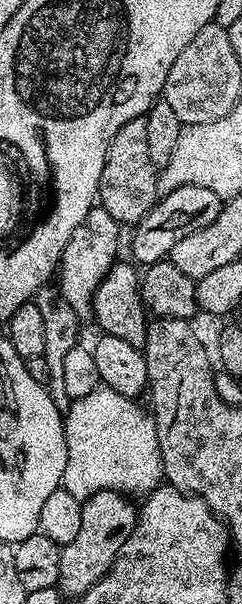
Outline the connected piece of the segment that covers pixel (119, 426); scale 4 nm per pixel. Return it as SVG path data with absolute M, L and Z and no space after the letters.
M104 385L95 388L91 393L87 393L87 397L79 397L70 402L68 411L64 412L63 415L65 420L65 440L67 441L67 469L61 478L63 487L68 493L71 493L72 496L82 501L90 499L90 497L100 491L120 491L126 497L136 497L135 495L144 497L149 492L154 491L156 487L162 486L165 470L163 469L161 450L159 449L159 433L157 432L157 426L155 425L152 414L146 408L144 411L139 404L140 402L123 397L121 393L115 393L115 389Z

